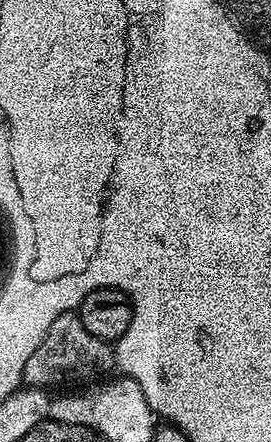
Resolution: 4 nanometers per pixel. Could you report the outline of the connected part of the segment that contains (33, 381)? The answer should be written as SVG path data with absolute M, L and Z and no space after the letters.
M78 312L62 313L53 319L49 331L41 339L37 351L29 355L29 363L23 368L23 381L31 387L52 387L62 381L79 381L82 377L91 377L94 373L103 373L115 365L115 354L108 342L97 335L85 331Z

